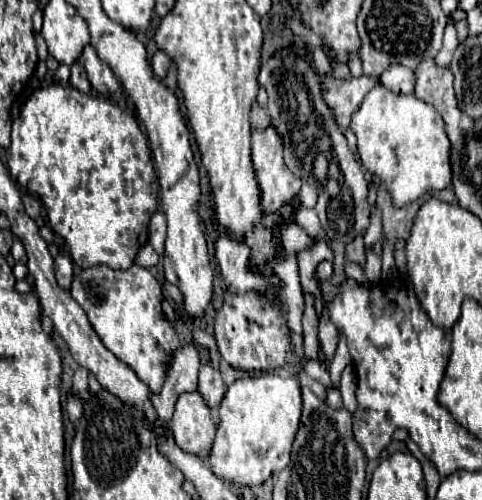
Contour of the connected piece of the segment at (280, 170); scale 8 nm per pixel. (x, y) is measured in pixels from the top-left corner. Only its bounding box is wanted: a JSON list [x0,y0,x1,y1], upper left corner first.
[253,126,301,214]

